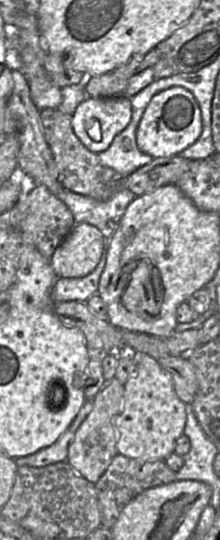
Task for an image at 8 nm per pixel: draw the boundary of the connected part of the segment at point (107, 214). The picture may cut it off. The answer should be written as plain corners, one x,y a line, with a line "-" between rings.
66,189
56,196
68,206
76,224
88,223
95,226
105,239
113,236
128,205
136,197
128,189
116,192
107,201
97,201

